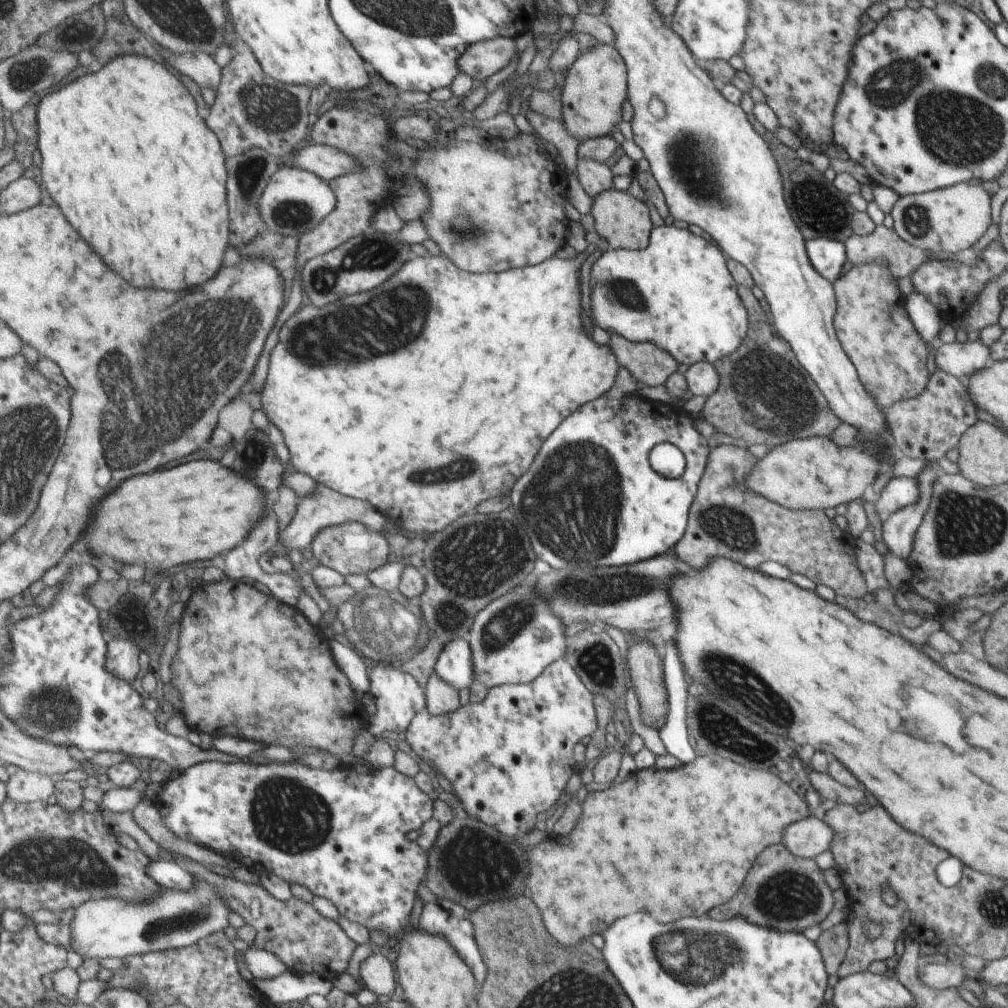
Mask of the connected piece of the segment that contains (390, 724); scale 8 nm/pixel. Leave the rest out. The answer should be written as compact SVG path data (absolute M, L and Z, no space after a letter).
M388 661L378 664L368 674L368 693L375 704L375 714L369 716L366 730L375 737L381 737L383 732L405 732L410 721L425 709L424 692L417 682L398 667L397 662Z

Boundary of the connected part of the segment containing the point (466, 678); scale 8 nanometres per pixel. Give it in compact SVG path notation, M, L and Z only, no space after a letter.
M462 637L447 641L438 653L432 672L457 693L470 689L476 682L469 644Z

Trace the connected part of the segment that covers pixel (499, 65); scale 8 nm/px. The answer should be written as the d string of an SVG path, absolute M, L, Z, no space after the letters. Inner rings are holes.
M508 37L486 39L470 45L456 62L456 66L476 84L502 69L511 58L511 54L512 39Z

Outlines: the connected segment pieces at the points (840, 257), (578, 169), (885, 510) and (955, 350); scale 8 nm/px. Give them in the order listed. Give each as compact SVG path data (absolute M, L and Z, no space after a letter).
M813 238L805 241L805 250L812 266L825 279L831 280L841 276L839 271L847 254L843 242L829 238Z
M590 159L575 162L575 178L590 199L611 188L609 168Z
M897 476L881 490L879 500L875 502L875 511L880 517L896 513L901 508L917 503L923 491L916 476Z
M969 331L967 336L963 344L938 342L935 350L936 367L960 382L991 362L988 347L980 341L978 332Z

